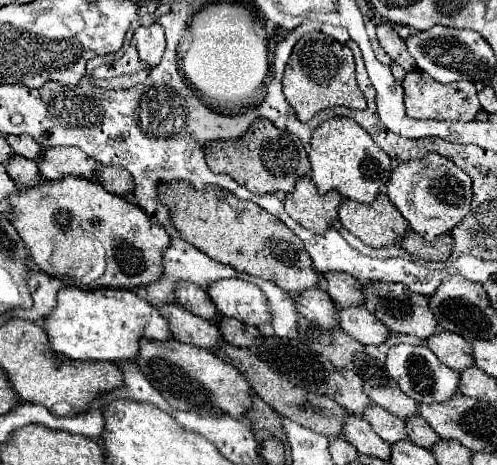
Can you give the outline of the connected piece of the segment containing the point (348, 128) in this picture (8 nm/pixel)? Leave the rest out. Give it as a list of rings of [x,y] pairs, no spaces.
[[[332,117],[322,121],[310,137],[310,179],[320,193],[336,189],[358,203],[372,203],[384,191],[390,175],[390,157],[376,147],[372,137],[350,117]]]

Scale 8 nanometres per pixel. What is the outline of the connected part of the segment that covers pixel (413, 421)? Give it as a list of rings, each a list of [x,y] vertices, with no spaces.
[[[412,415],[408,419],[404,419],[406,431],[408,431],[408,439],[420,447],[430,449],[440,437],[434,433],[434,429],[420,417],[420,415]]]

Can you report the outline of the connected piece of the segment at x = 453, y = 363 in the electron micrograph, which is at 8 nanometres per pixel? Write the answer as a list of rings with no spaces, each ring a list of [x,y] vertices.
[[[440,331],[426,339],[426,347],[434,351],[434,355],[454,371],[464,371],[474,363],[470,343],[456,333]]]

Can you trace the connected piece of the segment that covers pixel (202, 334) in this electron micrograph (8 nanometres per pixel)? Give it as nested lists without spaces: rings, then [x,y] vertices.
[[[162,303],[156,305],[156,309],[164,315],[164,319],[170,321],[170,331],[180,343],[212,349],[216,343],[222,341],[222,335],[214,323],[196,317],[178,303]]]

